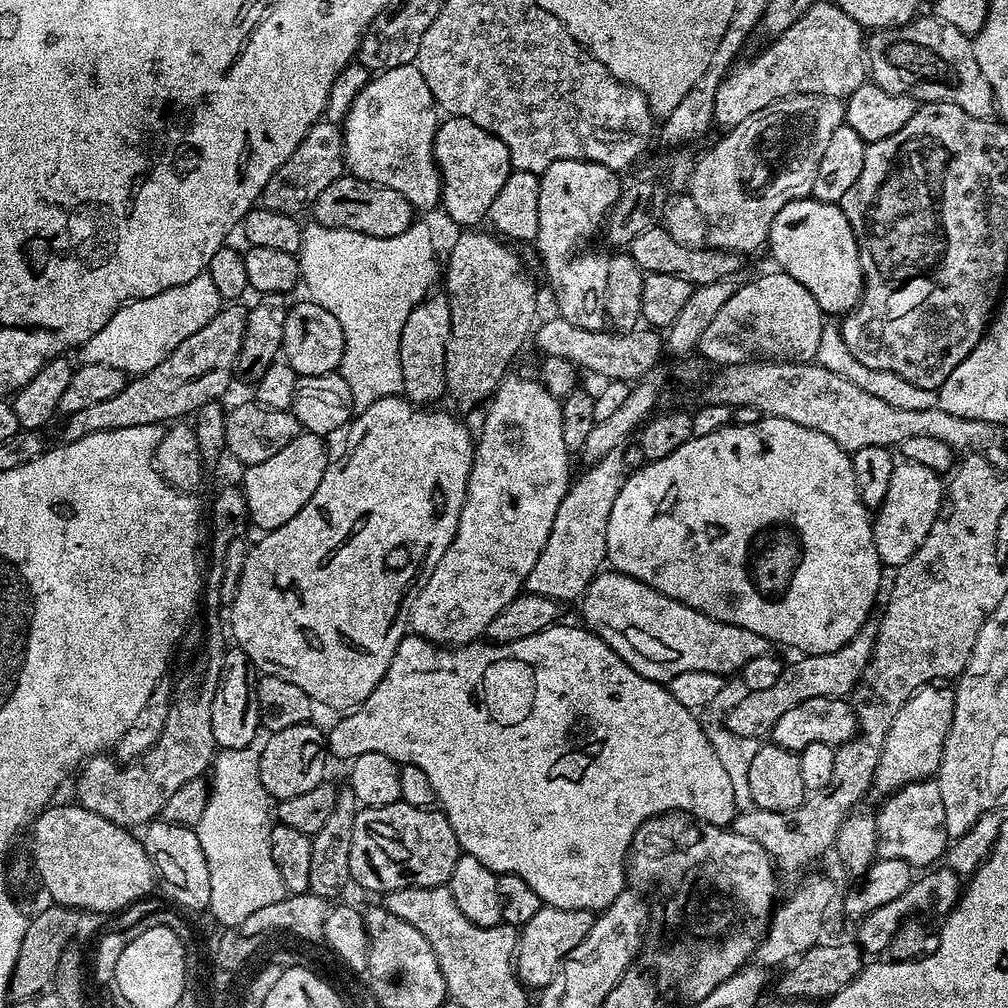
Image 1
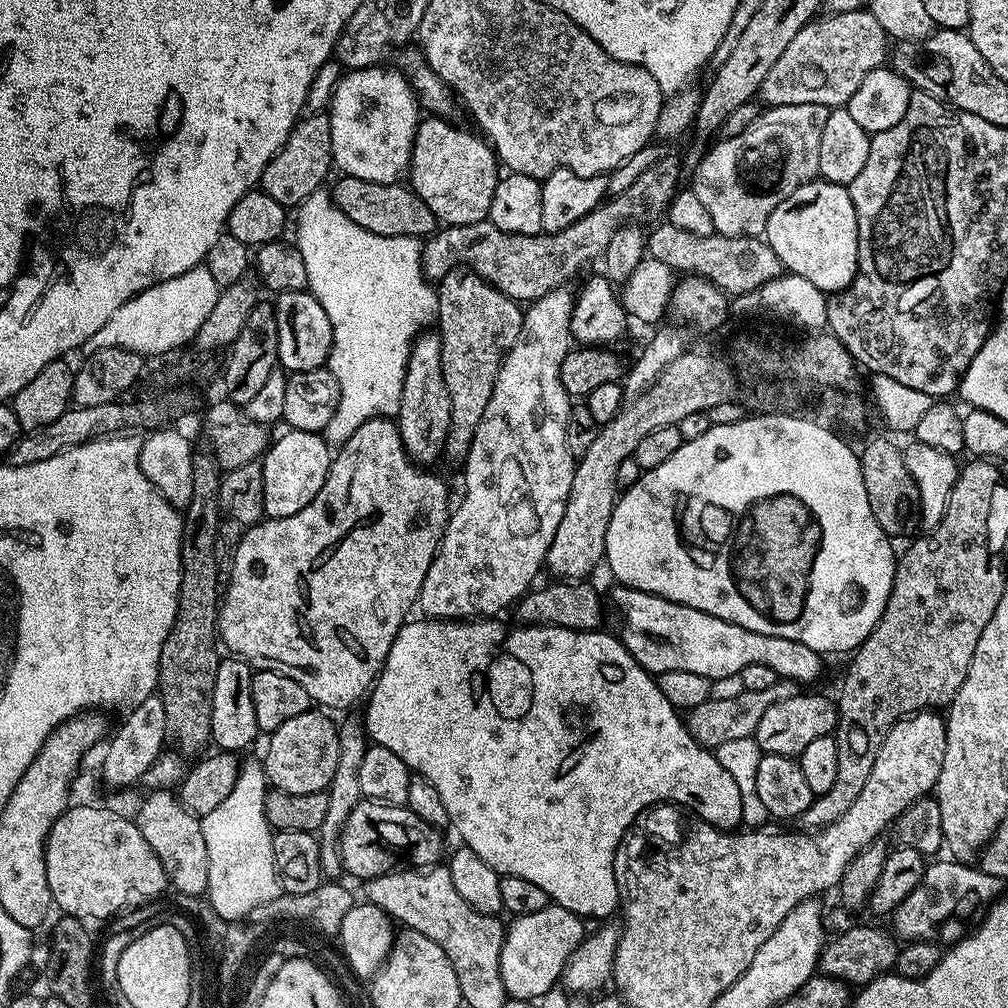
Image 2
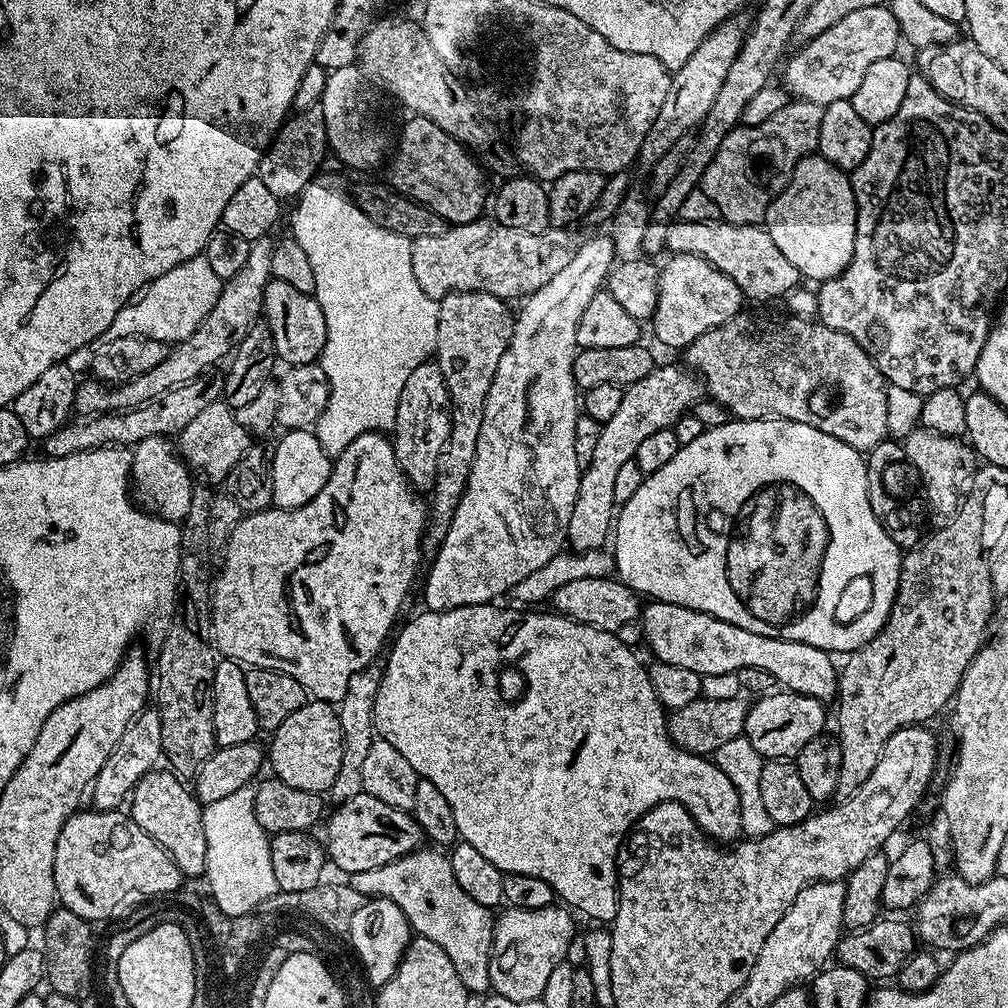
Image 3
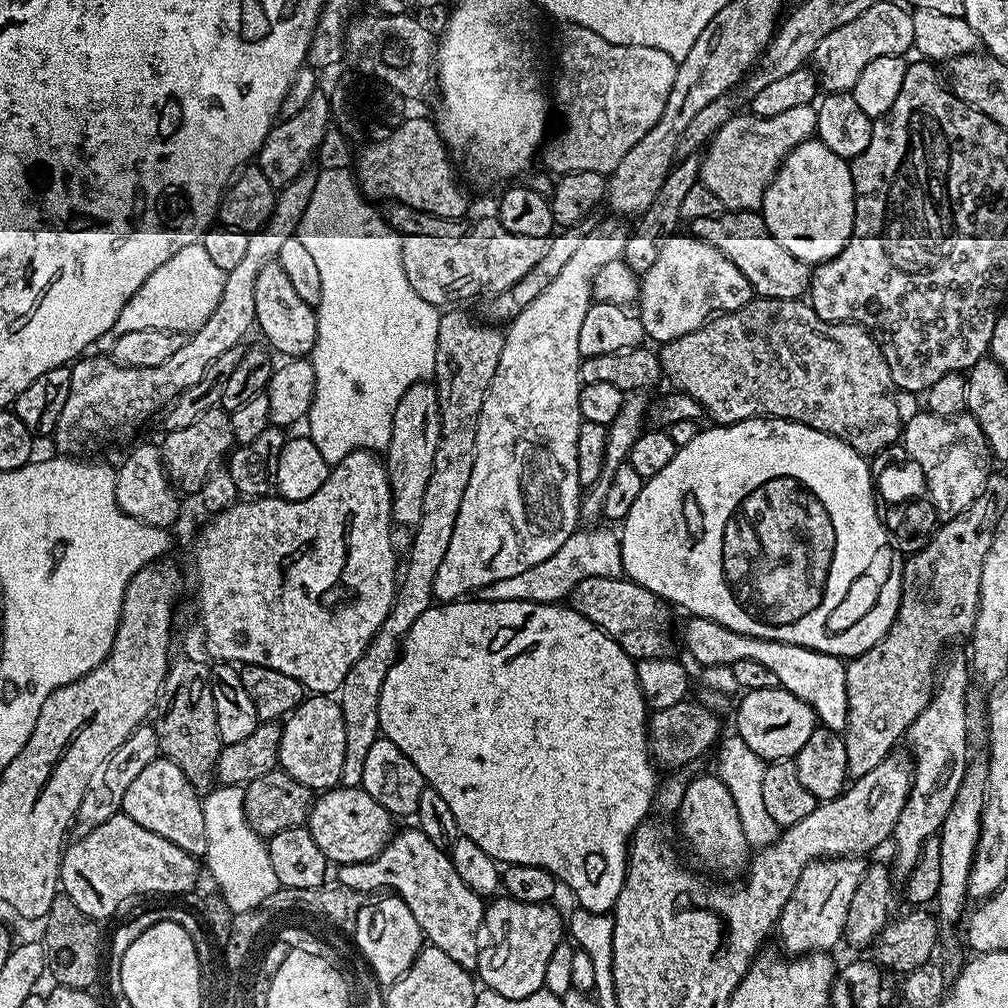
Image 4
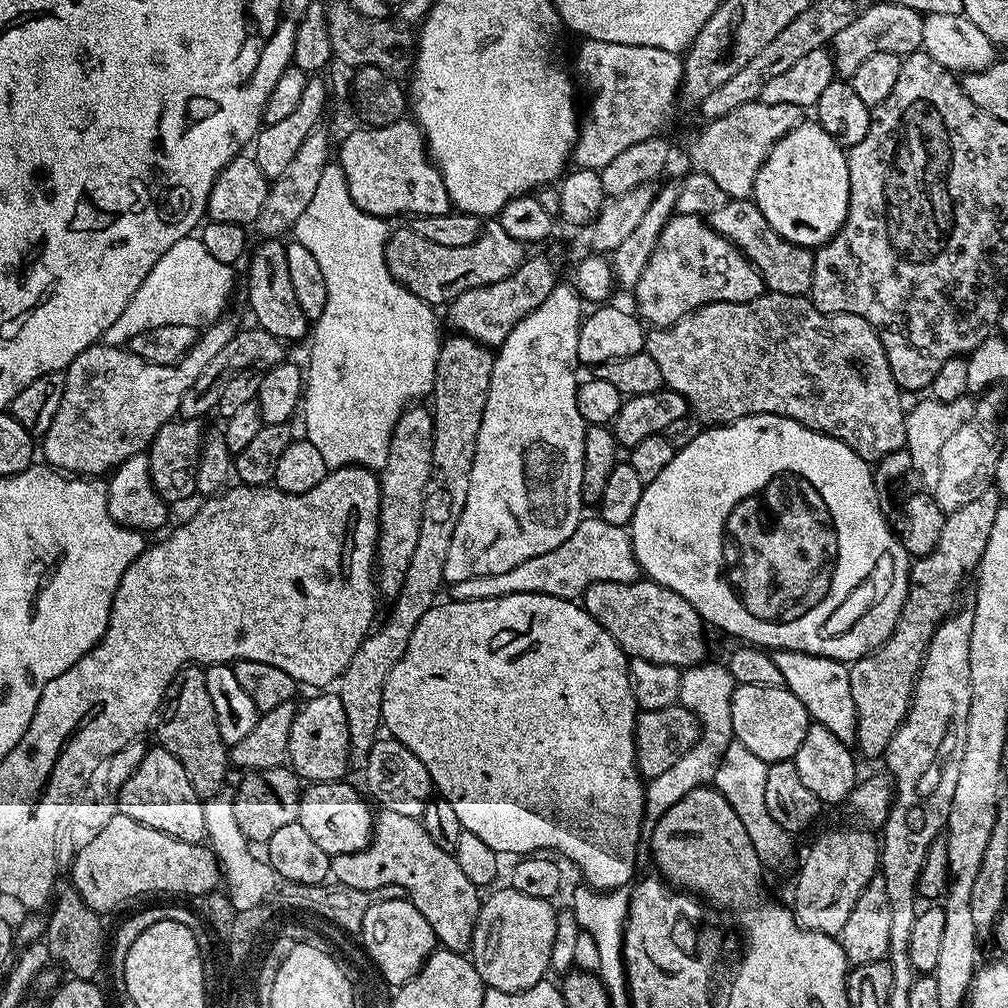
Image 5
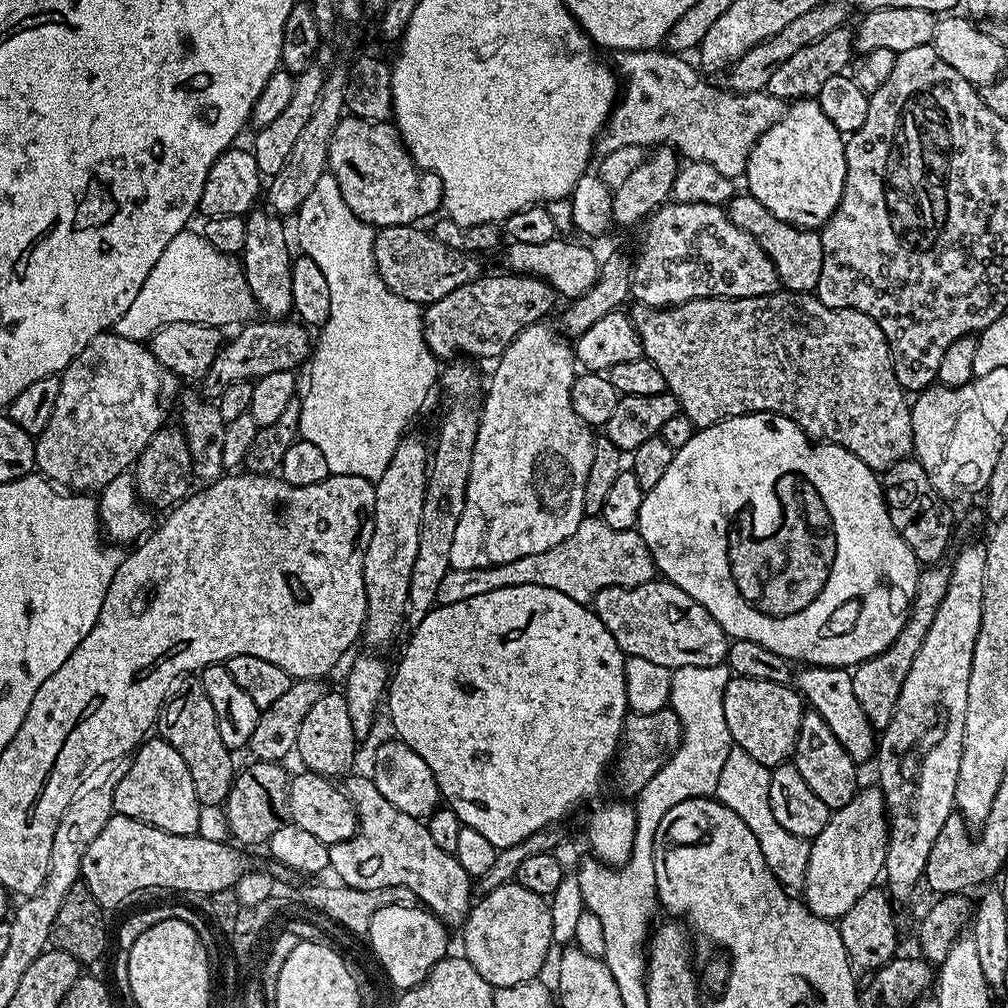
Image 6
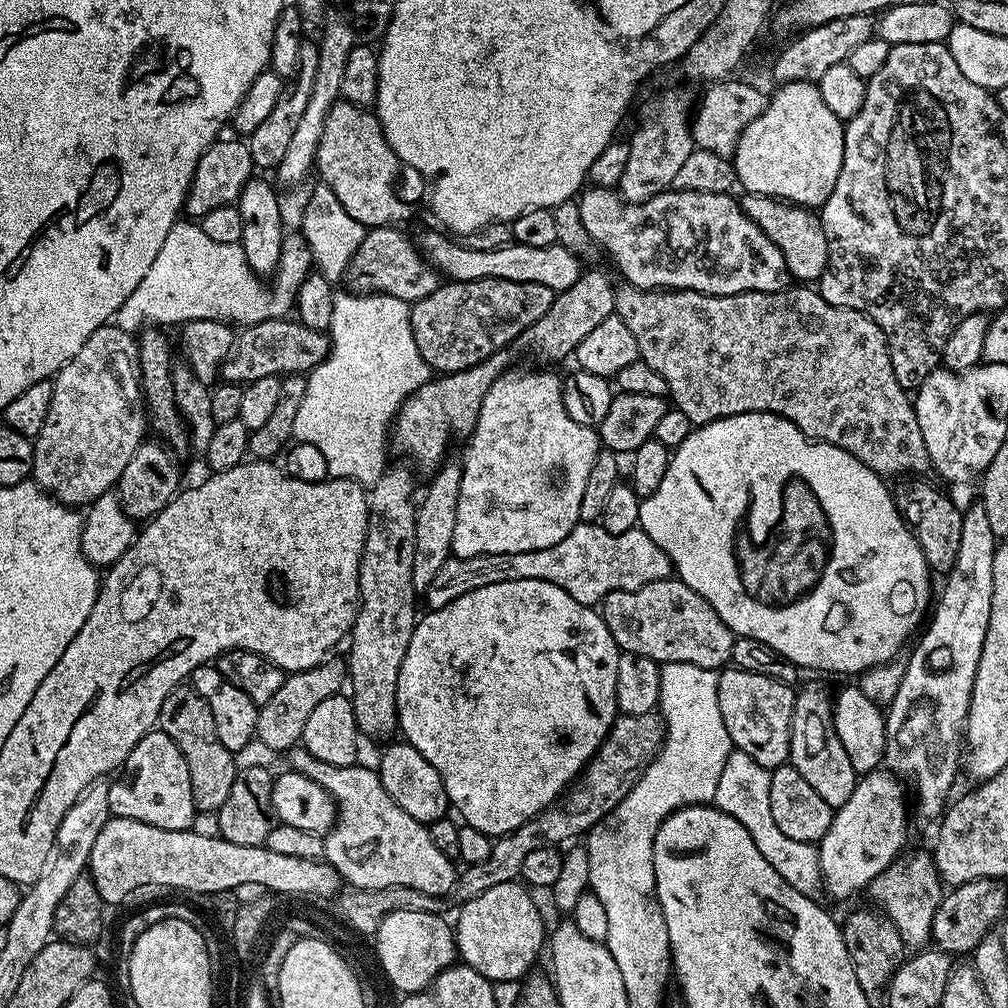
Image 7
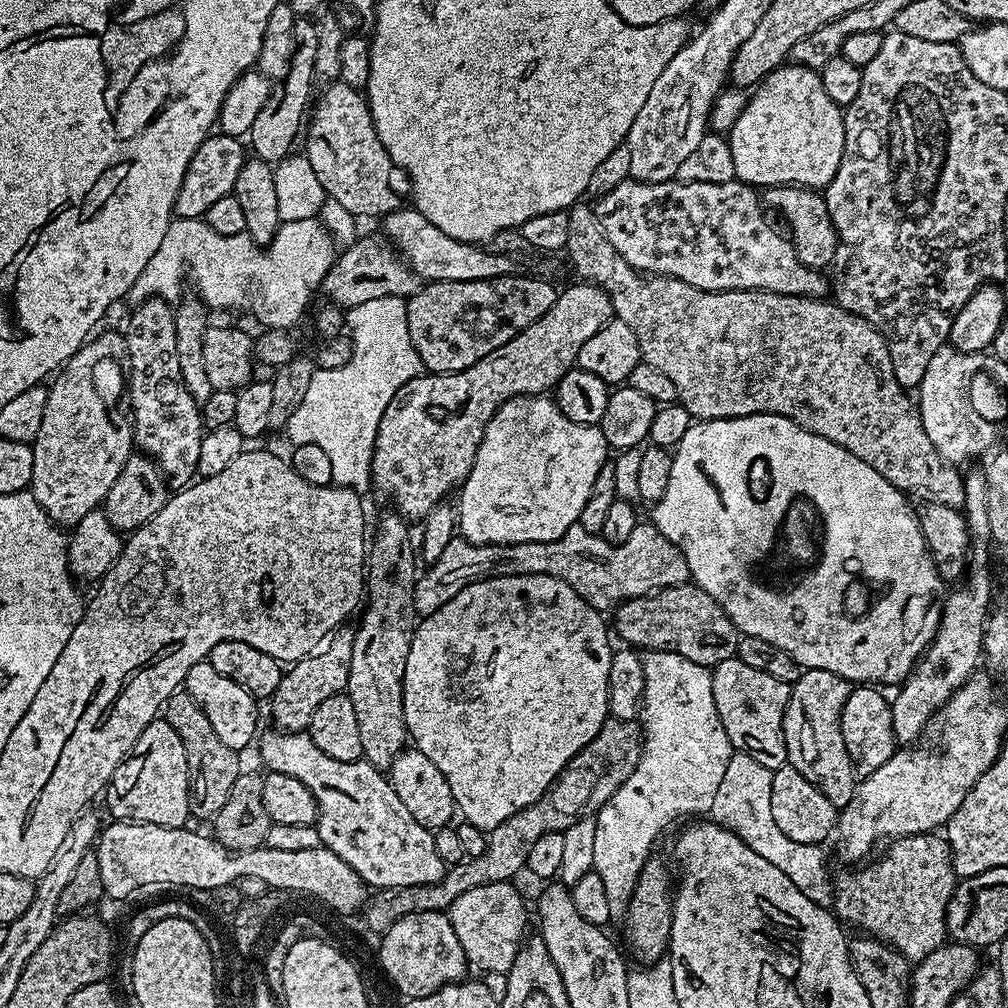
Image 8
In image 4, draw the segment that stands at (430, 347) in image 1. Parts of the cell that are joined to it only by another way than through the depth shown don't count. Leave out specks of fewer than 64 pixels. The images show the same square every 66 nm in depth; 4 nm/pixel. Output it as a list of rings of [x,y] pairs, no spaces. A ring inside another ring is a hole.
[[[421,382],[410,386],[406,394],[398,402],[394,410],[394,426],[390,430],[390,442],[386,449],[386,467],[388,469],[388,481],[392,491],[392,523],[400,524],[407,530],[415,529],[416,524],[422,518],[422,498],[426,494],[426,486],[430,482],[430,470],[434,470],[434,454],[438,454],[438,442],[440,441],[440,399],[436,393],[435,383]]]

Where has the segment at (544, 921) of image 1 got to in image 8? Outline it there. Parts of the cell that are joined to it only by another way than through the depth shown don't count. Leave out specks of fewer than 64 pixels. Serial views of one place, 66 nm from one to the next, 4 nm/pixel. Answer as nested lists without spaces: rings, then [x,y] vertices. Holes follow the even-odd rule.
[[[490,882],[486,886],[474,886],[474,890],[458,894],[458,898],[454,898],[448,908],[448,921],[454,926],[454,934],[458,934],[458,942],[462,942],[462,950],[469,965],[473,969],[481,968],[481,973],[509,973],[526,940],[524,931],[528,928],[528,908],[516,886],[512,882]]]

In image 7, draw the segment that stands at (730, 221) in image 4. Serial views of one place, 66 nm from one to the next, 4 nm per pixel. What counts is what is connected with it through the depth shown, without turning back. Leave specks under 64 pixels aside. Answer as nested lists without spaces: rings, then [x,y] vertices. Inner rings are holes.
[[[749,191],[742,200],[744,213],[752,219],[782,250],[782,258],[786,258],[788,275],[796,282],[816,282],[826,270],[828,261],[828,243],[826,230],[822,230],[819,215],[812,208],[802,208],[799,204],[790,204],[783,200],[776,200],[773,196],[763,196]]]

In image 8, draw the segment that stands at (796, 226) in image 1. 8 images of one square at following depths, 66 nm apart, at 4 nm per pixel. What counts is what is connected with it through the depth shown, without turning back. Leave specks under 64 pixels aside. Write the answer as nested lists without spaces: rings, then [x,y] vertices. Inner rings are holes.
[[[793,62],[785,63],[760,81],[746,102],[742,114],[738,114],[738,122],[734,122],[733,128],[726,134],[730,154],[734,154],[736,179],[751,182],[764,190],[785,182],[791,182],[798,188],[827,188],[833,172],[840,165],[844,113],[841,105],[824,92],[819,71]]]

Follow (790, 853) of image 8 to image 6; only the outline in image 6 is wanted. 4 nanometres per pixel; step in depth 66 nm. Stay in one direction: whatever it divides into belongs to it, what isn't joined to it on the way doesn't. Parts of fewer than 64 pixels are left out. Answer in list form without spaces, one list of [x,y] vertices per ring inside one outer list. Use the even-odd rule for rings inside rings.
[[[734,746],[730,754],[726,754],[722,774],[718,774],[715,799],[730,806],[730,810],[734,810],[734,814],[738,814],[738,818],[750,826],[754,838],[758,838],[762,858],[766,858],[766,866],[774,878],[778,878],[778,882],[789,890],[800,890],[806,882],[806,866],[810,862],[812,845],[805,837],[790,834],[790,830],[782,830],[782,826],[778,826],[778,821],[770,810],[771,777],[772,773],[765,764],[750,758],[746,750]]]

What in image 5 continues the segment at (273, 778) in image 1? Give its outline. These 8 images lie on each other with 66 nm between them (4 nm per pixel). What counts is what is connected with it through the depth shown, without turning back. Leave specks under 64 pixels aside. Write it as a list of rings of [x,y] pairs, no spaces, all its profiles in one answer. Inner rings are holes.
[[[320,690],[303,705],[299,705],[294,726],[290,726],[288,759],[293,772],[304,782],[343,781],[350,772],[348,762],[348,731],[346,730],[346,710],[342,710],[339,695],[332,690]]]

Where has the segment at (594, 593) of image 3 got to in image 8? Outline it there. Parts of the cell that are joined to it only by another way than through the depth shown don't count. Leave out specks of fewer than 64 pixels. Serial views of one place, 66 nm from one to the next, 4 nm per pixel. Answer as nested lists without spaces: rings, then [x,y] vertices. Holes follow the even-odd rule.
[[[691,582],[680,584],[677,588],[661,588],[658,592],[633,600],[623,600],[616,605],[614,615],[615,635],[617,632],[625,645],[637,650],[677,652],[682,654],[682,658],[690,658],[690,662],[705,666],[733,659],[742,635],[726,610],[722,610],[722,606],[718,606],[706,590]]]

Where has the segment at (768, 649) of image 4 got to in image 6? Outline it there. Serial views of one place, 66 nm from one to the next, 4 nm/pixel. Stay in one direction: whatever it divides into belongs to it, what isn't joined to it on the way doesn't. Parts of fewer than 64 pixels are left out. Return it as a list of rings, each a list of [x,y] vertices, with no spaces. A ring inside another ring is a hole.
[[[801,667],[798,672],[798,691],[806,701],[807,707],[811,711],[817,712],[822,718],[822,722],[826,722],[826,726],[830,726],[834,738],[838,738],[838,742],[842,742],[842,750],[846,750],[846,754],[850,754],[850,758],[855,764],[864,766],[867,760],[869,763],[875,757],[878,732],[866,718],[866,710],[862,710],[858,698],[854,695],[854,682],[849,669]]]

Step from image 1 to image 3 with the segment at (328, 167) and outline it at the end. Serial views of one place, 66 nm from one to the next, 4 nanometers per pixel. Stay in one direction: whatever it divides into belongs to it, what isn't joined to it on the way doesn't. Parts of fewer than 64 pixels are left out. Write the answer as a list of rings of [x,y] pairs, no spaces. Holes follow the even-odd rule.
[[[315,106],[304,112],[289,115],[281,124],[279,132],[260,160],[258,175],[262,183],[269,188],[281,202],[299,197],[300,191],[311,182],[312,177],[321,171],[320,163],[324,155],[329,155],[328,135],[322,118],[322,110]]]

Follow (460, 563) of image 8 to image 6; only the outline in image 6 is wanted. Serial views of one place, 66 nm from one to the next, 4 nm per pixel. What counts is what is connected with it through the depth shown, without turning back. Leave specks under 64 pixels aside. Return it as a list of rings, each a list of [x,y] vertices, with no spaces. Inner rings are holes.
[[[585,518],[570,538],[558,542],[558,546],[550,546],[550,550],[542,550],[542,554],[526,554],[526,558],[489,568],[449,568],[442,586],[438,586],[436,603],[462,602],[474,598],[474,594],[490,594],[490,590],[506,586],[550,586],[550,590],[559,590],[566,598],[574,598],[574,602],[588,604],[595,601],[603,588],[633,588],[656,575],[656,564],[639,531],[612,530],[601,518]]]

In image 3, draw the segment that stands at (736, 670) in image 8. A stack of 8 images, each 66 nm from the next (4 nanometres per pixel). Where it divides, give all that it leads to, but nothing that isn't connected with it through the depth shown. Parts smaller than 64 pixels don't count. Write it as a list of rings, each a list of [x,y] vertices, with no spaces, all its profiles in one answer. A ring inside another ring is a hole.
[[[773,690],[751,701],[744,723],[744,736],[762,757],[770,760],[795,758],[810,738],[825,731],[824,708],[825,701],[818,698],[787,690]]]

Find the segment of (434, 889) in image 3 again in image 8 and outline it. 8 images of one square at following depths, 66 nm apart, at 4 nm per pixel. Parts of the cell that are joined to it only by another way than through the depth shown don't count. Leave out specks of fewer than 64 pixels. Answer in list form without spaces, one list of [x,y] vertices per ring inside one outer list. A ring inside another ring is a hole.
[[[271,730],[259,737],[260,760],[268,772],[290,774],[290,778],[298,778],[310,794],[314,794],[316,803],[316,829],[320,835],[320,843],[329,848],[342,862],[350,866],[360,875],[365,885],[373,889],[390,886],[418,886],[438,882],[446,871],[442,858],[438,858],[438,850],[434,850],[434,835],[429,829],[418,826],[410,810],[398,798],[391,779],[381,769],[375,768],[367,760],[361,758],[354,762],[338,762],[338,758],[330,758],[330,754],[322,754],[318,746],[308,737],[307,731],[281,732]]]

